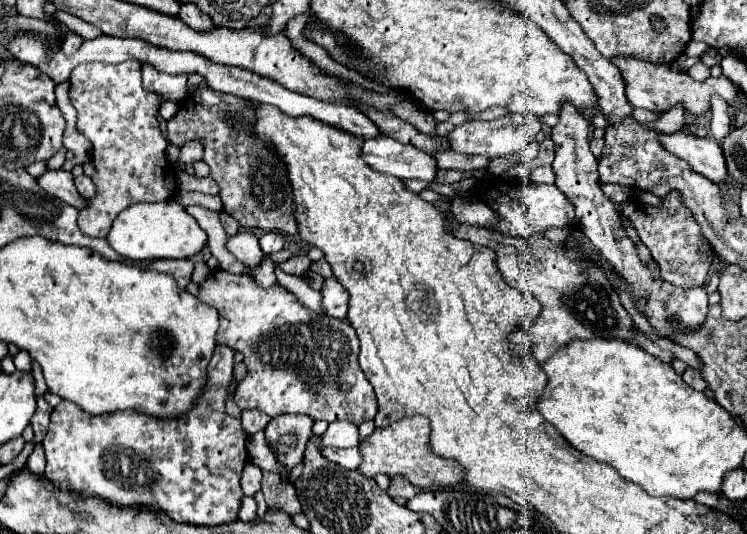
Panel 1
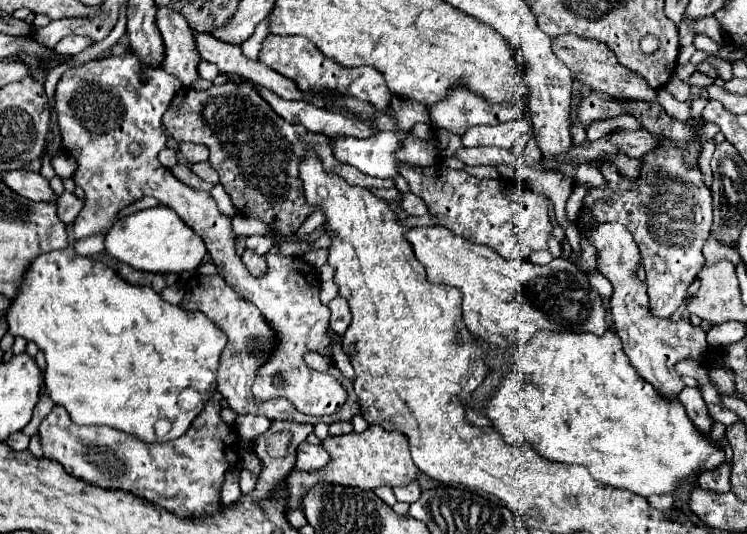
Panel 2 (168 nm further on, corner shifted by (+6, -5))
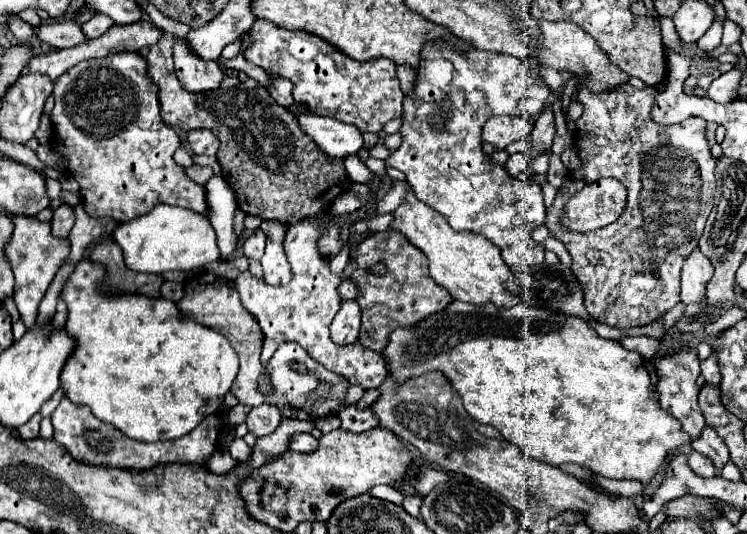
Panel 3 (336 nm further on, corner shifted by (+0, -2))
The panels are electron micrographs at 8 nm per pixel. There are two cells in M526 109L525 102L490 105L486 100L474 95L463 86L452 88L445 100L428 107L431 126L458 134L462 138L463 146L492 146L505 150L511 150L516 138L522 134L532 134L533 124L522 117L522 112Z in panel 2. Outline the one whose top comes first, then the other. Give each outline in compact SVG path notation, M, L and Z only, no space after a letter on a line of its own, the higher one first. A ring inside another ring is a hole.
M463 86L452 88L445 100L428 107L432 127L448 130L449 132L458 134L459 137L464 135L466 130L471 128L471 126L495 126L495 124L503 124L504 122L510 122L510 120L516 120L522 117L522 112L526 109L527 105L525 102L490 105L486 100L483 100L480 96L474 95L473 92L463 88Z
M520 117L510 122L503 124L478 125L471 126L466 130L465 134L461 136L463 146L492 146L495 148L502 148L511 150L516 142L516 138L522 134L532 134L533 124L531 121Z

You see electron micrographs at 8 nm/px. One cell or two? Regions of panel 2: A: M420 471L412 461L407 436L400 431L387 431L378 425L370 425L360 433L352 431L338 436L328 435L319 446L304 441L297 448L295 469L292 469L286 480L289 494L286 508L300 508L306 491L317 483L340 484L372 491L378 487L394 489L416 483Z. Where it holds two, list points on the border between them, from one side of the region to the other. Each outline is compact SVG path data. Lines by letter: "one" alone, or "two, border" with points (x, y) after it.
A: two, border (321, 444), (329, 455), (329, 460), (320, 470), (309, 472), (297, 471), (295, 468)

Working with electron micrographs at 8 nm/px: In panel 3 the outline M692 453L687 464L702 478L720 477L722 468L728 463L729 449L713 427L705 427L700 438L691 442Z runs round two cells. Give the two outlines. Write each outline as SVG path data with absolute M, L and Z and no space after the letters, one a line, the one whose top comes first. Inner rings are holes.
M705 427L700 438L691 442L691 447L693 447L693 451L701 453L715 462L715 468L718 470L715 473L716 477L722 475L720 470L728 463L729 449L713 427Z
M692 451L692 453L688 455L687 464L696 475L702 478L715 477L715 473L718 471L717 468L715 468L715 462L696 451Z

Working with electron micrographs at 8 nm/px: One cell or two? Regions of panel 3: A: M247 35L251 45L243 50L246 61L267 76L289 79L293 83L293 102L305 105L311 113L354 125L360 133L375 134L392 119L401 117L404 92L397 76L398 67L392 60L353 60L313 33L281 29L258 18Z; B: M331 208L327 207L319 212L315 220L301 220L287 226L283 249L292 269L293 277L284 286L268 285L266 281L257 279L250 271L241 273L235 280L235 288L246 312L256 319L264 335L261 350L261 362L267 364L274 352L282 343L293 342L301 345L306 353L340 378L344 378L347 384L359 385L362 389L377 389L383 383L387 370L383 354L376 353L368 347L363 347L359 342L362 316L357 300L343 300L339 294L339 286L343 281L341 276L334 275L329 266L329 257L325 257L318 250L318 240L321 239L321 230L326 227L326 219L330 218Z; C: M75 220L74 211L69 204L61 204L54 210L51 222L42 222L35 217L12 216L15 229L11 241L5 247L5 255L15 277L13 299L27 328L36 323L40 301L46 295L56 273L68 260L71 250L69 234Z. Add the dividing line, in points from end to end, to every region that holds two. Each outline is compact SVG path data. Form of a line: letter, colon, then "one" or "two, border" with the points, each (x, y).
A: one
B: two, border (342, 301), (329, 324), (330, 337), (341, 346), (350, 346), (354, 342), (358, 342)
C: two, border (50, 222), (51, 233), (58, 238), (68, 240)

